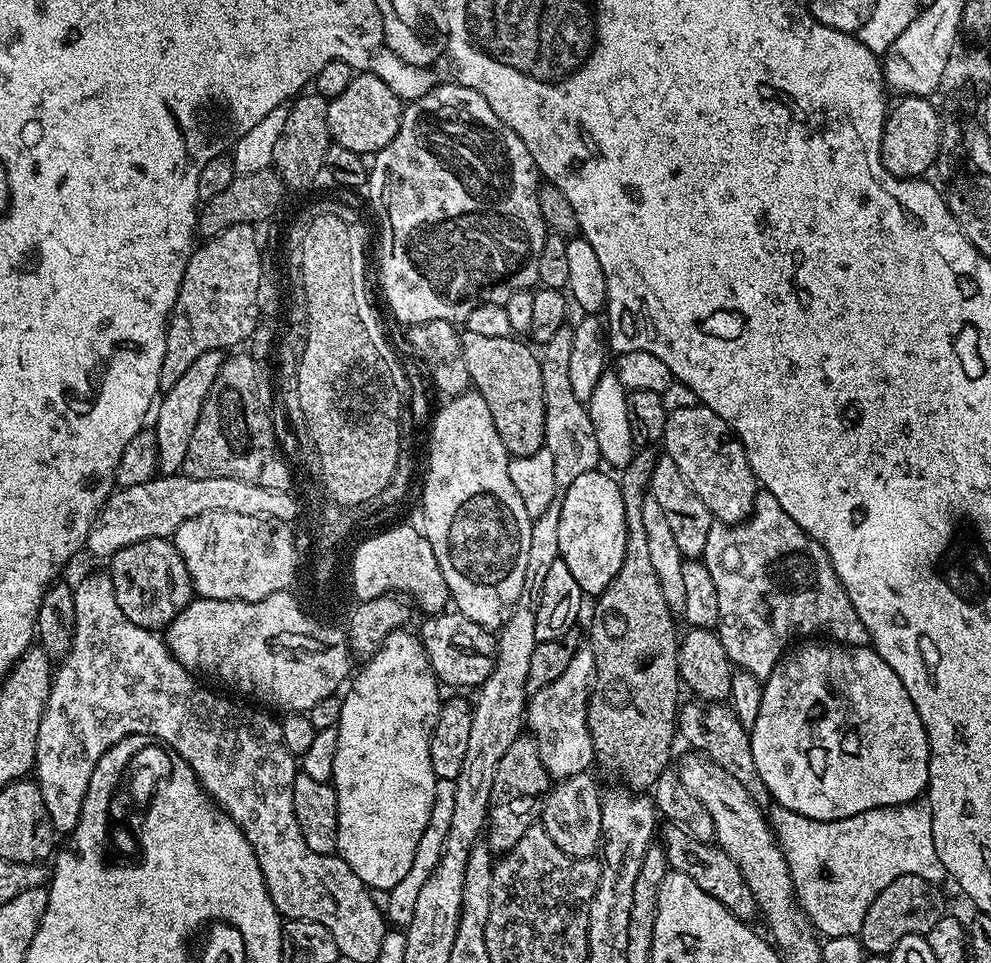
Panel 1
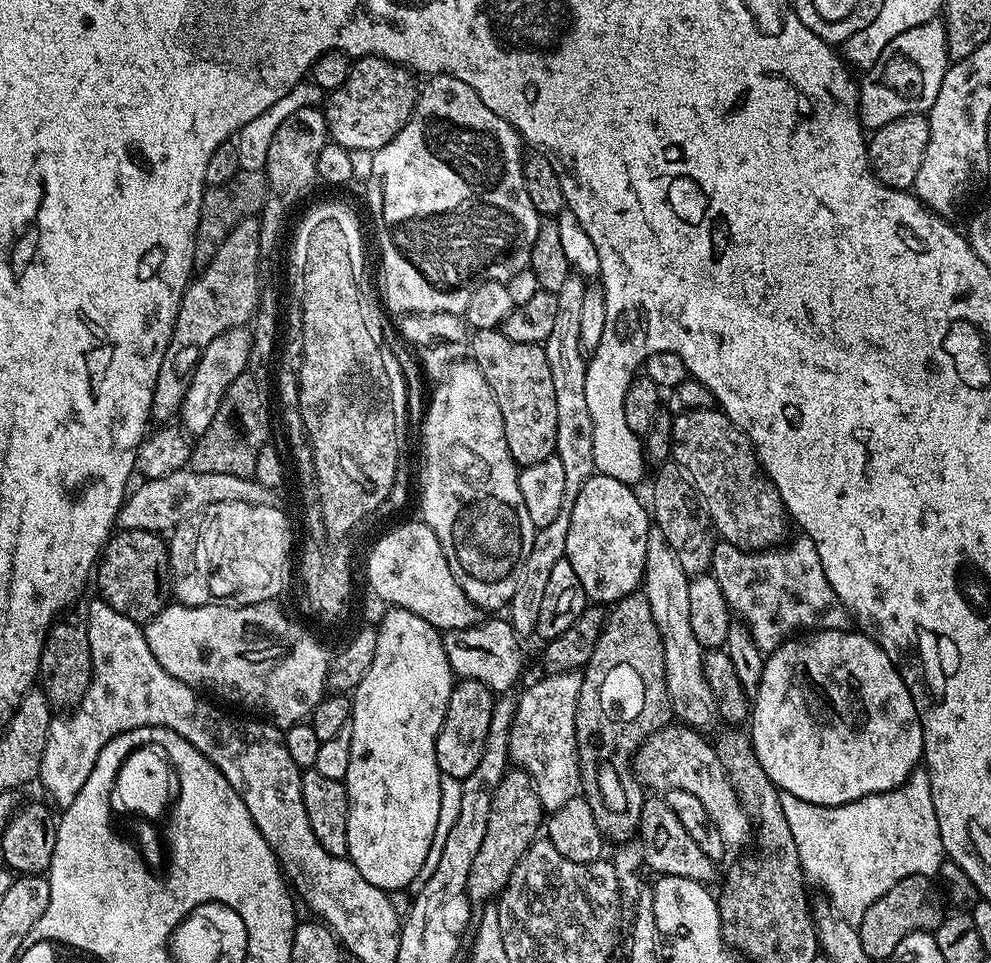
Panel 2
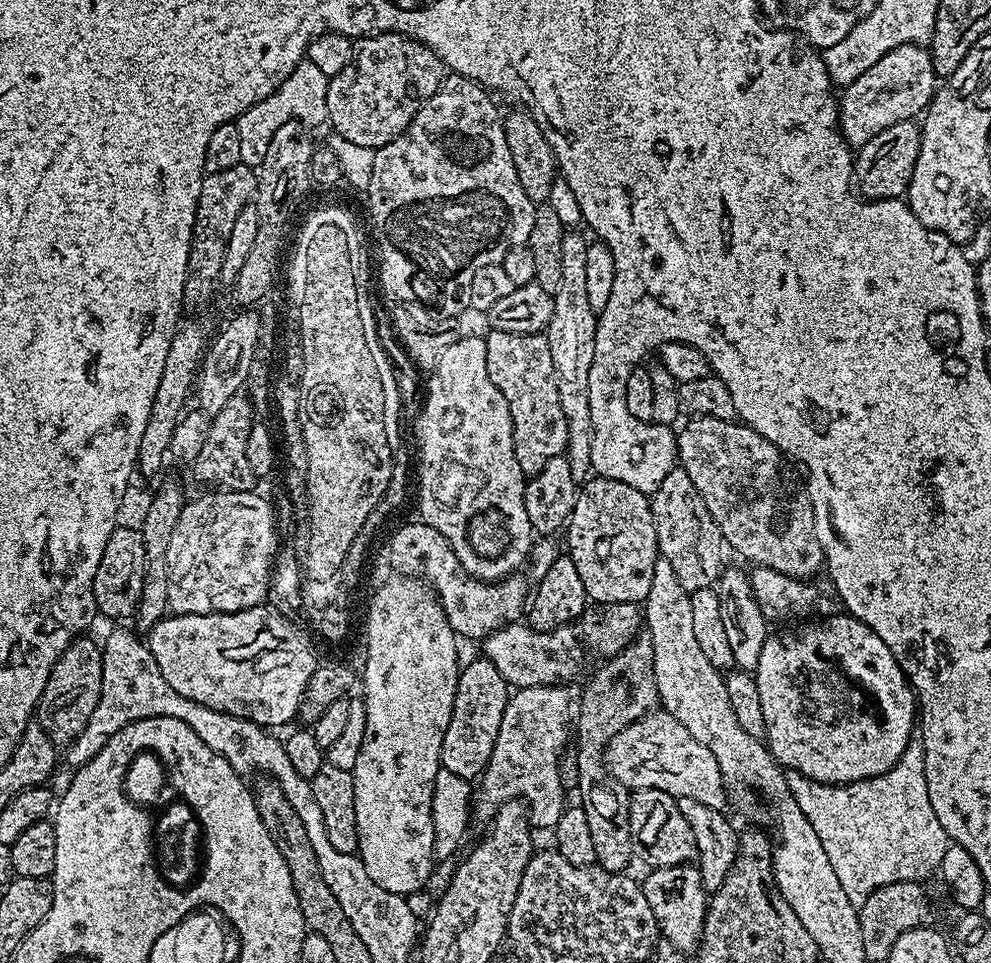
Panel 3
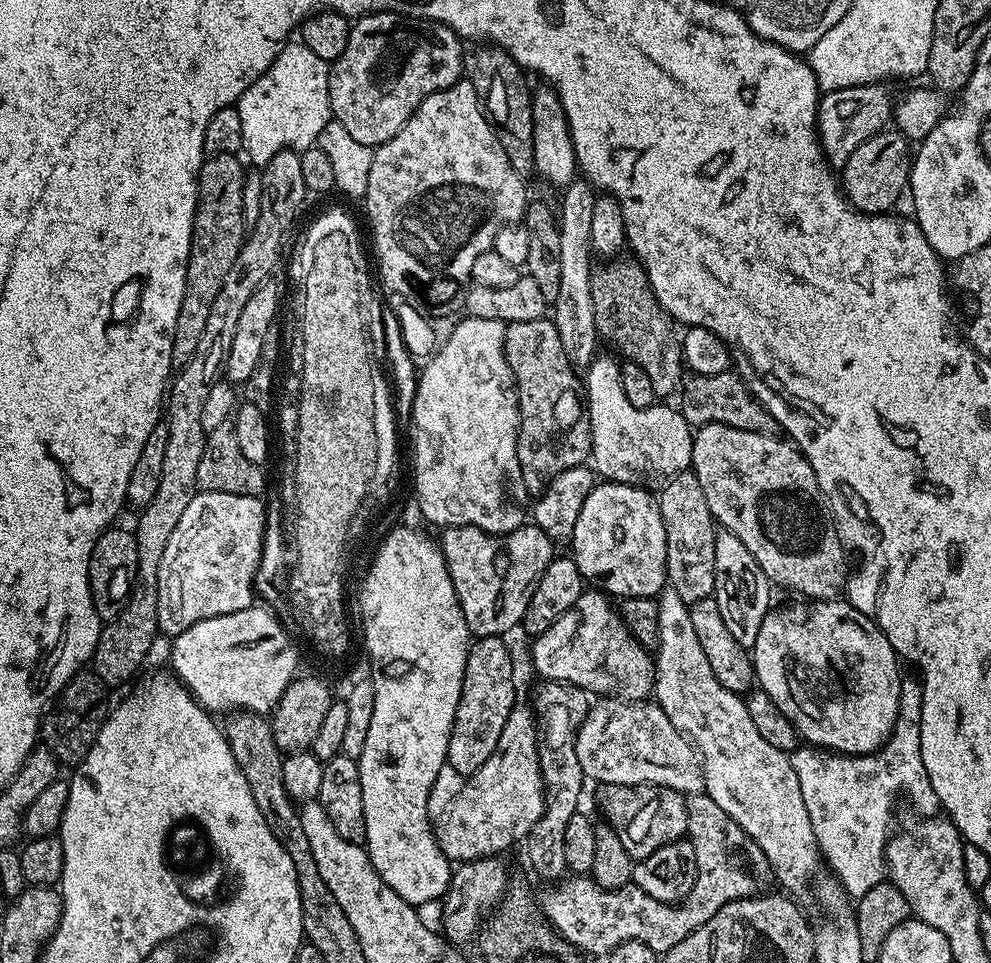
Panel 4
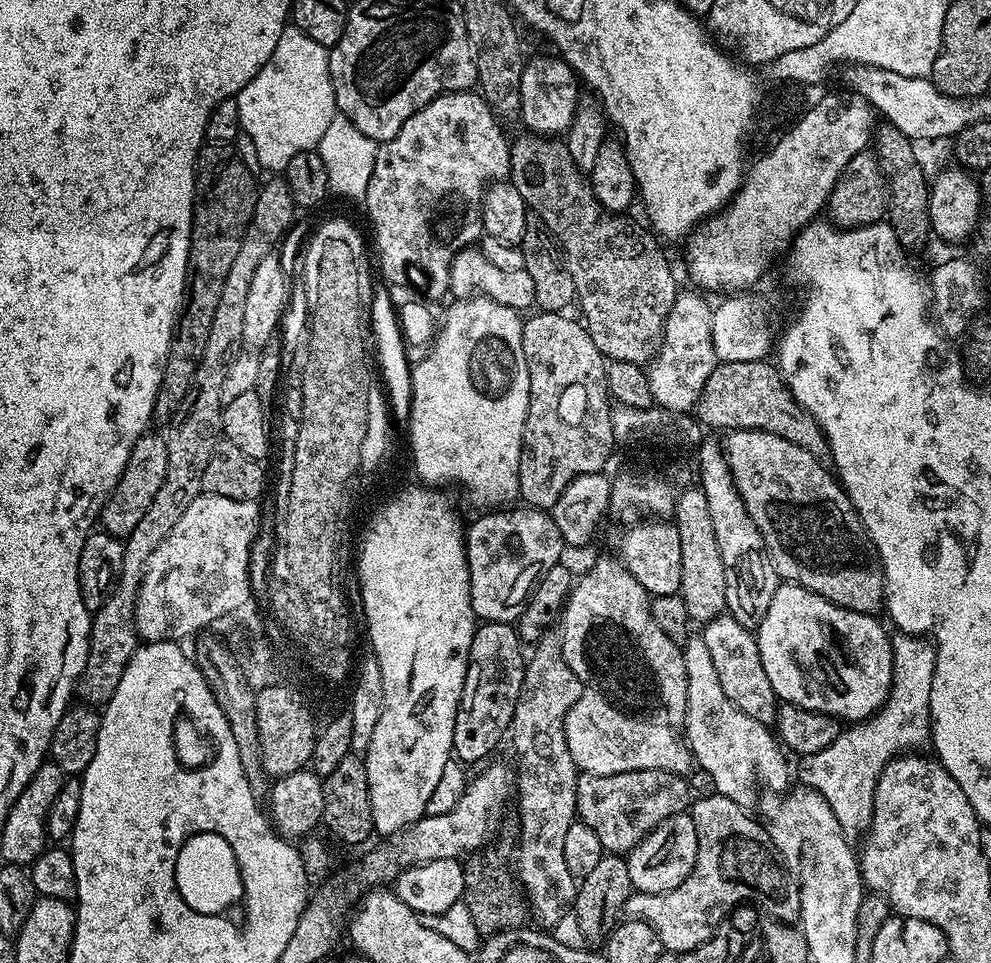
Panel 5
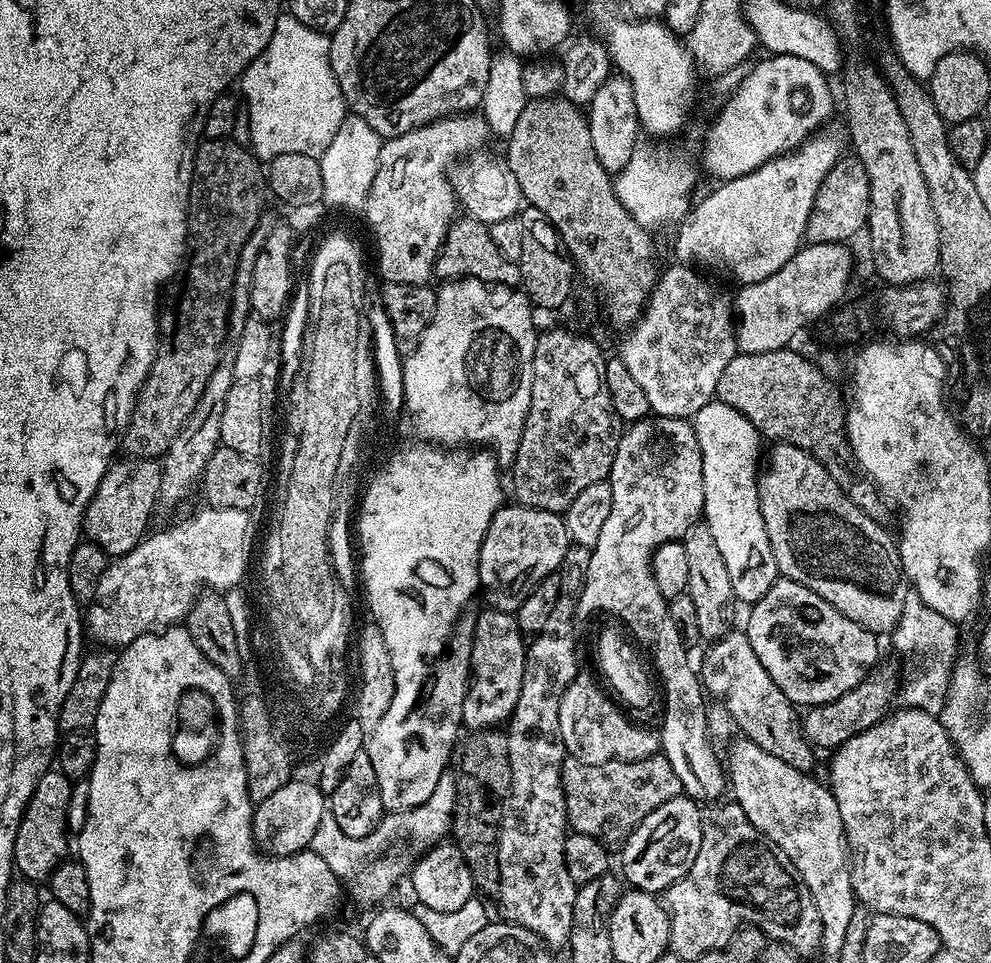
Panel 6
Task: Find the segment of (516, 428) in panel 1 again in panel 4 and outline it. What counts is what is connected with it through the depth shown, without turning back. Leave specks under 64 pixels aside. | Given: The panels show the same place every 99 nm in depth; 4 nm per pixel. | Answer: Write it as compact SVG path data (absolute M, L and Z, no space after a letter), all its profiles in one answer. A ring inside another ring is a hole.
M551 319L507 325L504 353L516 377L516 395L520 398L518 466L529 493L539 494L562 470L581 467L591 457L592 431L582 415L577 373Z

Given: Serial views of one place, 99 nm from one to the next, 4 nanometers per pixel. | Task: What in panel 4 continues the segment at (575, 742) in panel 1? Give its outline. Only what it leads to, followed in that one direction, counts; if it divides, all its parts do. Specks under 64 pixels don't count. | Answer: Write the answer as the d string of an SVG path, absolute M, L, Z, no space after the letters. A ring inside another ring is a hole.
M524 702L517 703L510 710L510 718L506 718L506 726L502 726L502 735L498 737L498 746L494 746L494 754L478 766L474 775L465 779L462 794L450 802L444 811L438 827L435 829L436 841L442 851L448 855L449 861L481 860L483 856L500 856L511 844L525 839L528 833L544 816L544 779L538 762L538 742L536 741L536 713Z

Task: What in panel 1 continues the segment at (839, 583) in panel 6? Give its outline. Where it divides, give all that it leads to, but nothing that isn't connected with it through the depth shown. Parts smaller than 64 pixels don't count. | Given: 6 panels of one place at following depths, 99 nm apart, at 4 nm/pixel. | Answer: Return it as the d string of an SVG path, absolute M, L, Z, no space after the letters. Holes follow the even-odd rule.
M697 406L669 412L662 448L667 456L674 458L698 498L706 502L713 521L740 524L748 518L758 491L756 476L750 470L750 462L746 462L742 442L714 410Z

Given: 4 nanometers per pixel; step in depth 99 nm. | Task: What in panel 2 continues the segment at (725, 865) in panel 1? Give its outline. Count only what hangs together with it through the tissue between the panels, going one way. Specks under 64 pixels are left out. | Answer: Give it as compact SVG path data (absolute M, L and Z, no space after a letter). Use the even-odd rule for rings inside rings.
M663 798L645 799L640 815L638 843L644 851L645 865L649 869L652 867L660 876L690 878L703 885L707 885L708 880L712 880L716 876L717 861L706 858L706 854L702 854L702 849L694 842L694 838L690 838L688 828L682 826L678 814L674 814L674 810L670 810L670 806Z

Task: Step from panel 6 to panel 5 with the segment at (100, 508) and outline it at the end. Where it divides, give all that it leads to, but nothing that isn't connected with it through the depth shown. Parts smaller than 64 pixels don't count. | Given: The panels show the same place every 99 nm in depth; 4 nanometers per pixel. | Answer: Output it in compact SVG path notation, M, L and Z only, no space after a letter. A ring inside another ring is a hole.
M142 435L138 442L134 442L134 450L130 450L126 470L122 470L114 490L104 503L104 509L100 511L99 527L112 536L127 538L132 533L134 526L138 526L138 522L146 514L146 510L150 510L150 502L154 502L154 494L158 494L166 478L166 465L170 462L168 442L163 435L152 435Z

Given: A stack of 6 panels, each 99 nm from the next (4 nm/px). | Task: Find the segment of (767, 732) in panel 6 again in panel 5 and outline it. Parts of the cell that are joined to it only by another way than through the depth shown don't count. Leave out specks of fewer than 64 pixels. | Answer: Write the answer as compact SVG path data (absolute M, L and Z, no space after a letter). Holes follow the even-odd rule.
M725 614L703 625L702 635L726 698L750 714L750 718L769 726L775 725L778 697L774 686L770 686L770 678L766 678L766 670L762 670L762 654L758 654L755 631L742 626L738 618Z

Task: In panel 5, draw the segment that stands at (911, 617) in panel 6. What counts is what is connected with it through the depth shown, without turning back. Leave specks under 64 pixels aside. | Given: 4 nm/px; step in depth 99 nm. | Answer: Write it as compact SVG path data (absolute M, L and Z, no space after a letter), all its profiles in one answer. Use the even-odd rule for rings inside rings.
M900 634L893 635L891 642L892 689L888 701L875 716L845 727L826 750L806 754L798 760L799 783L826 798L830 810L834 810L834 818L838 818L849 838L859 837L871 823L874 790L885 766L898 756L923 749L920 747L929 743L932 734L930 686L934 686L935 647L927 639L905 638Z

